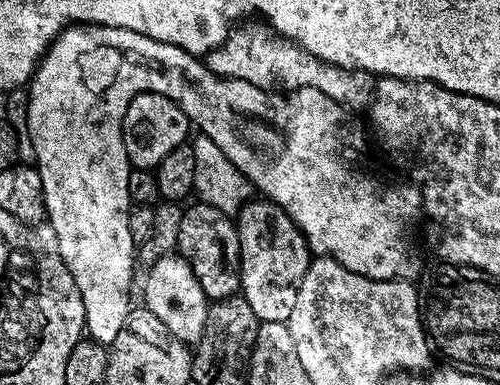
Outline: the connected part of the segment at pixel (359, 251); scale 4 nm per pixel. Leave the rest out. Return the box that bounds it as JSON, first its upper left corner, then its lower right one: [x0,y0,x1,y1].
[28,24,422,348]

